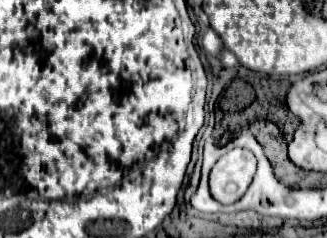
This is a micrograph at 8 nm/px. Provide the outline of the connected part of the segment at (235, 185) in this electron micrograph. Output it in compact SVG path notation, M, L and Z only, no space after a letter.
M233 148L211 170L211 196L221 204L237 202L249 188L255 174L255 156L247 148Z

